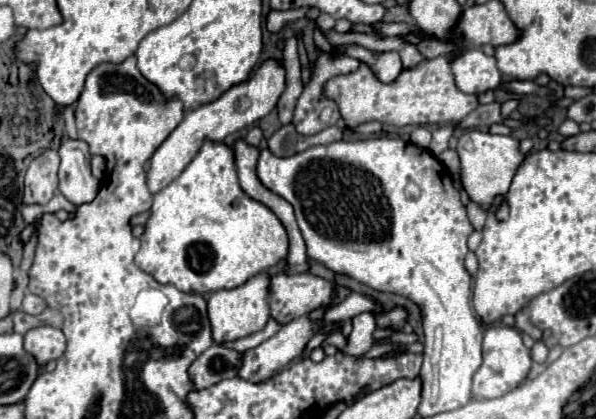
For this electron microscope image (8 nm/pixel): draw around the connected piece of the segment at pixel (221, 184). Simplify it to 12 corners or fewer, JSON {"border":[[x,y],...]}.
{"border":[[206,140],[154,194],[136,266],[206,294],[284,260],[288,236]]}

